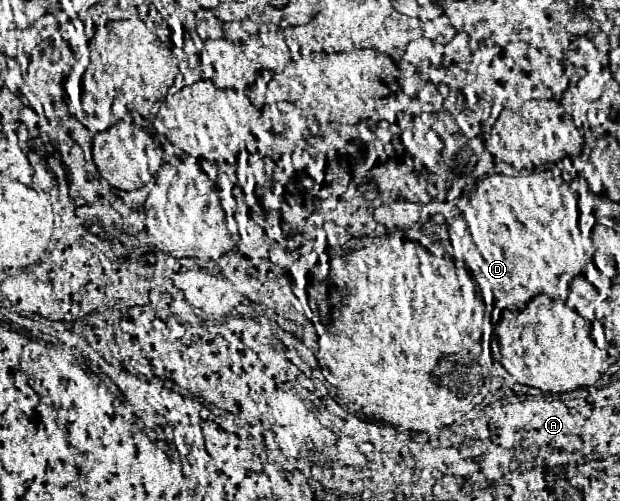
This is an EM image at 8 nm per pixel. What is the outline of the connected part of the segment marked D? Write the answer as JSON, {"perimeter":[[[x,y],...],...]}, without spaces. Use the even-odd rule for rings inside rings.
{"perimeter":[[[552,171],[520,177],[492,175],[482,179],[466,193],[464,201],[458,203],[458,215],[450,221],[450,247],[452,257],[460,261],[476,281],[482,299],[498,311],[520,311],[540,293],[546,293],[552,301],[564,303],[570,283],[578,275],[584,275],[588,263],[578,229],[576,193]]]}

